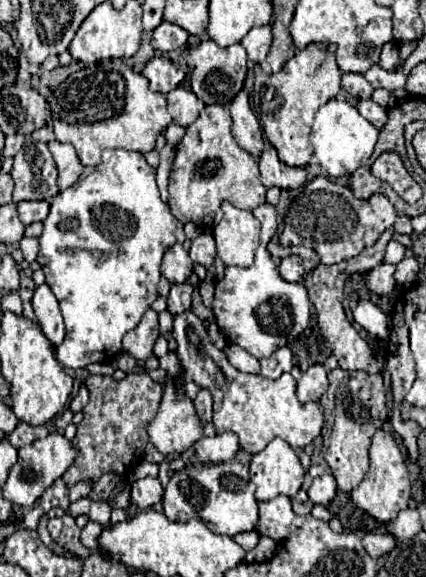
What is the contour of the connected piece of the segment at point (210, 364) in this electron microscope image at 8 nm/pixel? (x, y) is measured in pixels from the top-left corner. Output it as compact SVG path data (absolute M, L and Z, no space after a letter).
M192 313L174 315L172 331L178 349L176 355L184 367L184 373L202 389L208 389L214 397L214 427L216 433L234 431L240 437L240 447L248 453L260 453L274 437L282 437L292 449L302 449L320 435L324 425L324 413L320 401L300 403L296 399L296 381L290 373L278 379L266 379L262 375L240 373L228 363L228 357L220 351L208 351L206 347L216 347L202 321Z

